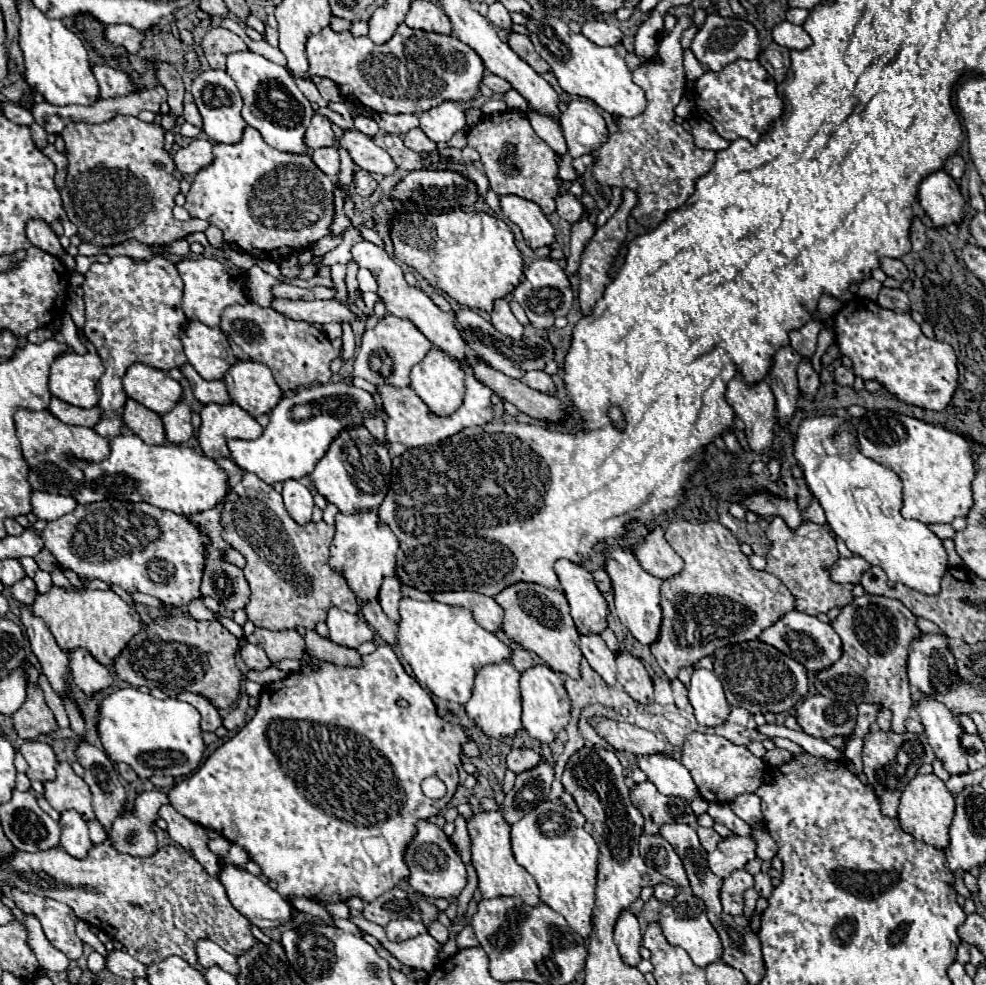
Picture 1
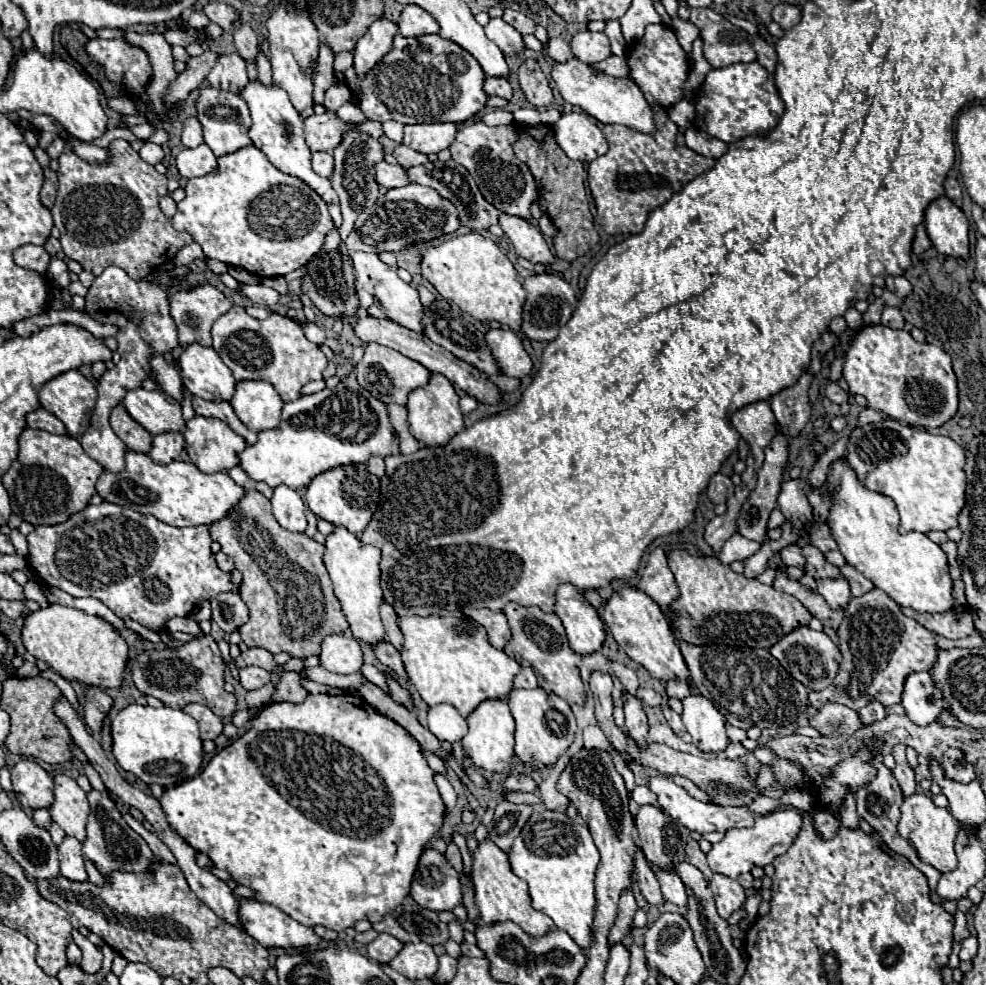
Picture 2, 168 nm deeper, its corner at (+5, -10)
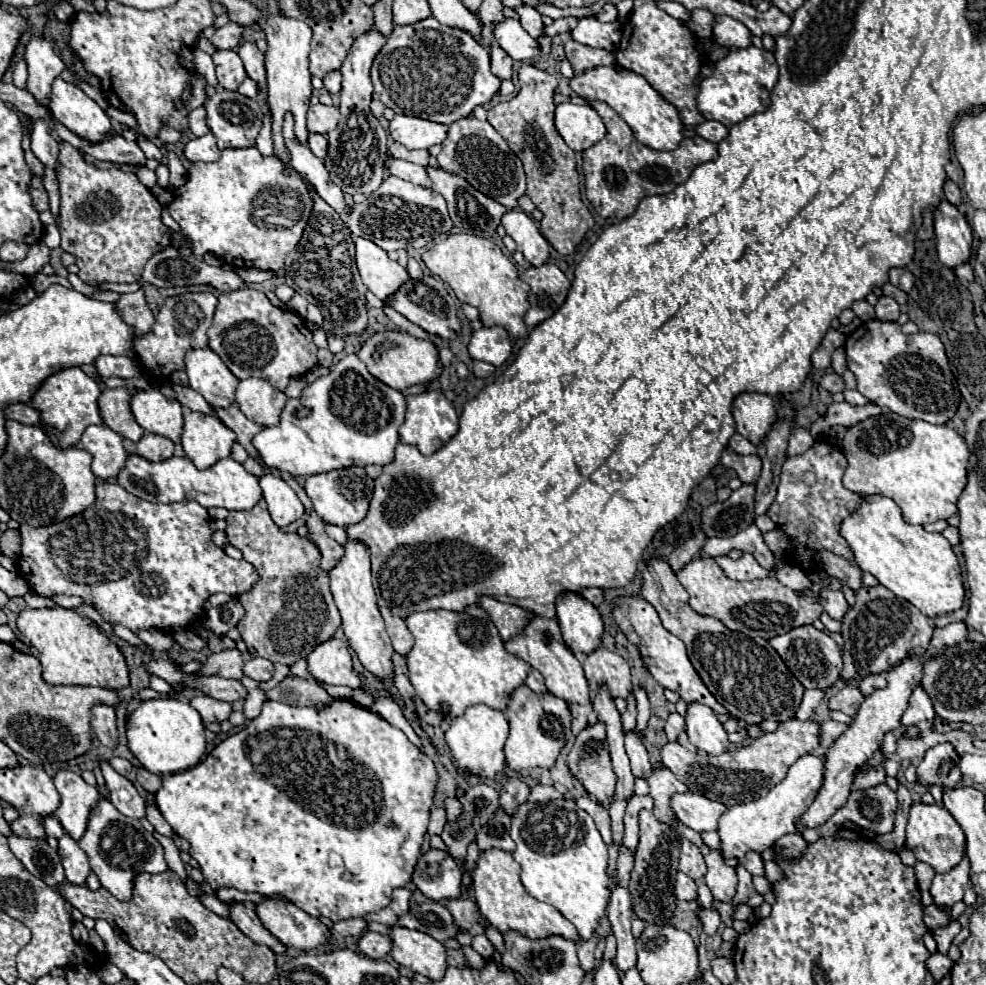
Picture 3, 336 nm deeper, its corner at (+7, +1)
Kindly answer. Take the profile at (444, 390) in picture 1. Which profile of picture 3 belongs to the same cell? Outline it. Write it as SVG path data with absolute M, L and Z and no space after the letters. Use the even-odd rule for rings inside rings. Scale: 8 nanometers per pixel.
M429 389L419 395L407 397L407 415L405 423L399 427L399 437L407 445L415 445L423 455L431 455L443 447L459 431L459 417L453 403L443 395L441 389Z

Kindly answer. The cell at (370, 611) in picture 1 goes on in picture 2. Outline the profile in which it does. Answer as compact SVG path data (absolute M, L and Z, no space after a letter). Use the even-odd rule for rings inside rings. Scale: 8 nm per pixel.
M385 640L385 642L381 642L381 646L377 646L377 650L375 650L375 656L379 658L379 662L387 668L387 670L391 670L399 680L407 680L407 674L405 674L405 668L403 668L403 662L401 662L401 654Z

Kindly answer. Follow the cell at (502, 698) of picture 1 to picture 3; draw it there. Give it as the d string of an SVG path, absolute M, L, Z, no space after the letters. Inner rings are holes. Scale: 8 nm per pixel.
M471 705L457 721L453 721L451 729L445 733L445 741L461 769L467 769L479 777L495 777L505 769L503 747L509 735L509 723L503 711L491 709L487 705Z

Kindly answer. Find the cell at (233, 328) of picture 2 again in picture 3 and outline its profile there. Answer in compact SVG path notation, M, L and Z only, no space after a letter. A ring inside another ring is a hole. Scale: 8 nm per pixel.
M237 289L219 295L213 325L207 331L209 347L223 359L237 379L259 377L285 391L293 377L305 375L317 365L317 345L305 321L285 307L269 303L263 291Z

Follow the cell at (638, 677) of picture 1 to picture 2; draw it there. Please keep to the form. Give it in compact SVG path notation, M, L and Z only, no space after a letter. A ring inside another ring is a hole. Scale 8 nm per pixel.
M623 694L623 708L625 708L625 728L627 728L627 736L637 744L639 750L645 748L647 744L647 716L643 710L641 700L637 700L631 694Z

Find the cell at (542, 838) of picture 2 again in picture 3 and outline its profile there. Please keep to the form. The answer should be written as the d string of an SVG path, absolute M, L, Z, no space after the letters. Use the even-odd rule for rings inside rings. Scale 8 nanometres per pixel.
M571 799L523 803L513 815L511 839L517 843L513 859L521 865L521 883L531 897L553 905L569 919L581 939L591 939L609 901L607 845L593 819Z

